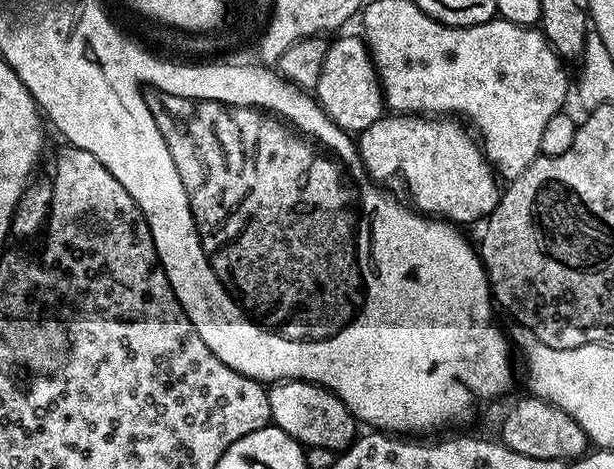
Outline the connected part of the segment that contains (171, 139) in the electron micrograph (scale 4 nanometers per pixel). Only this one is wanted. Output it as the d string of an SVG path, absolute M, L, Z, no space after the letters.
M147 87L144 92L146 105L156 122L156 130L160 130L160 138L164 138L164 146L168 146L168 154L172 154L172 162L176 162L176 174L180 174L180 182L188 194L188 206L192 210L194 225L198 236L210 236L216 222L222 218L222 198L216 190L206 188L204 172L200 166L200 152L204 152L202 146L214 146L212 144L212 132L206 124L196 120L194 108L190 106L190 99L161 92L159 88Z

